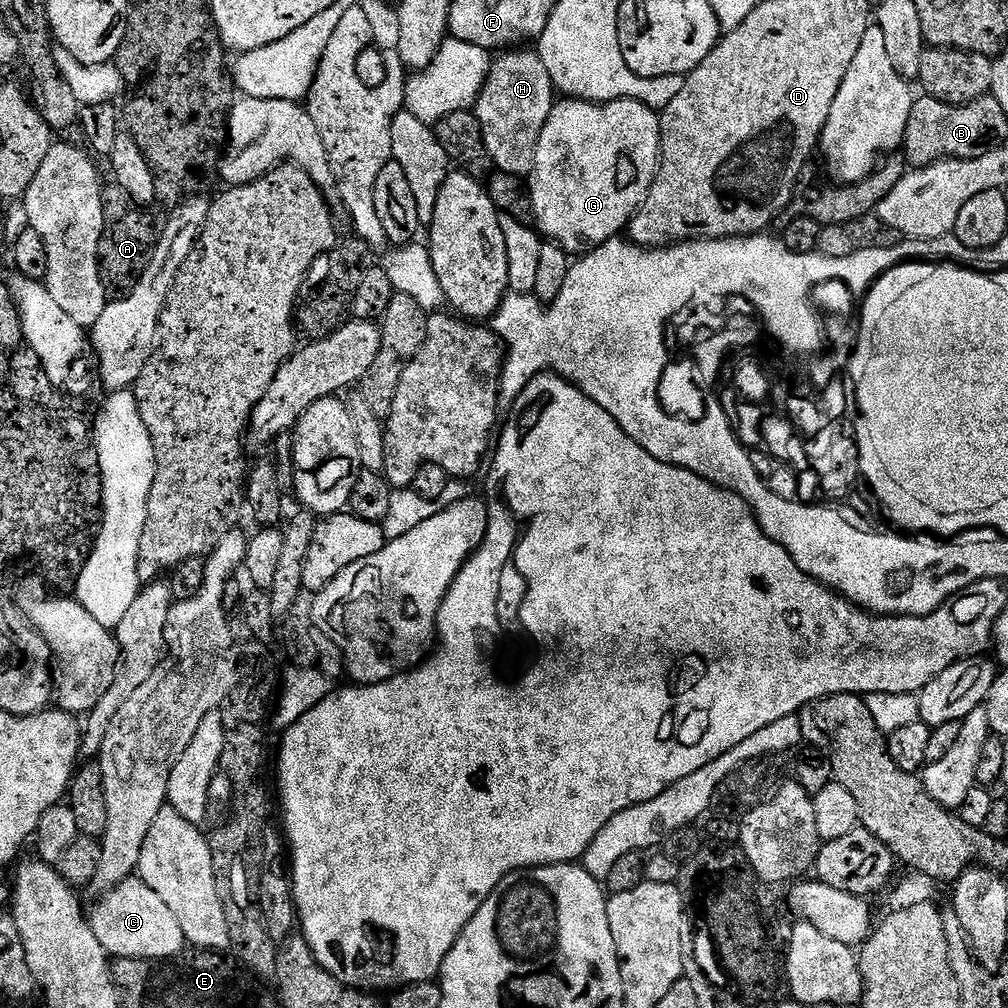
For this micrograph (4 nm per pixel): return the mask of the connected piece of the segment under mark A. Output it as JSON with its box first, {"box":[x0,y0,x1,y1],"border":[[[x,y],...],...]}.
{"box":[98,182,158,294],"border":[[[115,182],[105,183],[100,193],[102,198],[102,214],[104,215],[104,229],[98,246],[100,259],[100,277],[104,279],[105,289],[112,294],[127,294],[134,290],[134,286],[142,278],[146,266],[150,266],[152,255],[156,249],[158,228],[152,225],[145,209],[122,190],[122,186]]]}

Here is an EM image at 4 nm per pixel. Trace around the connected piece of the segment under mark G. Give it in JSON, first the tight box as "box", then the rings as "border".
{"box":[527,99,660,254],"border":[[[557,99],[546,118],[546,126],[542,126],[542,138],[538,138],[534,166],[530,173],[530,179],[527,181],[528,192],[532,195],[532,214],[535,227],[541,237],[547,238],[553,244],[561,244],[564,251],[569,254],[580,254],[585,250],[597,248],[599,244],[605,244],[607,240],[615,240],[627,229],[628,221],[639,210],[641,202],[647,198],[650,186],[656,177],[656,169],[659,167],[660,117],[653,109],[647,108],[645,104],[637,100],[611,100],[609,104],[591,104],[588,100]]]}

